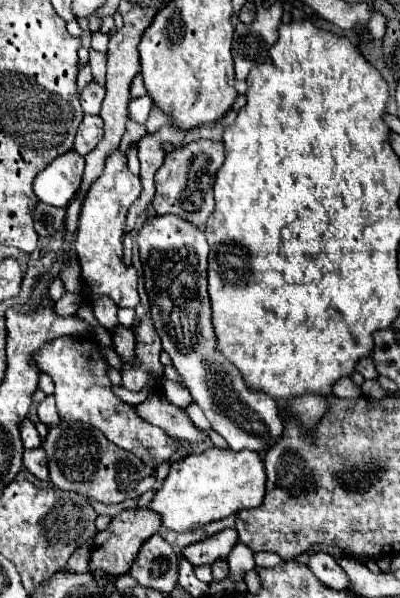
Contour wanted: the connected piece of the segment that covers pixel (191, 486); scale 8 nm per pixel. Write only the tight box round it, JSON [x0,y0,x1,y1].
[150,446,266,532]

